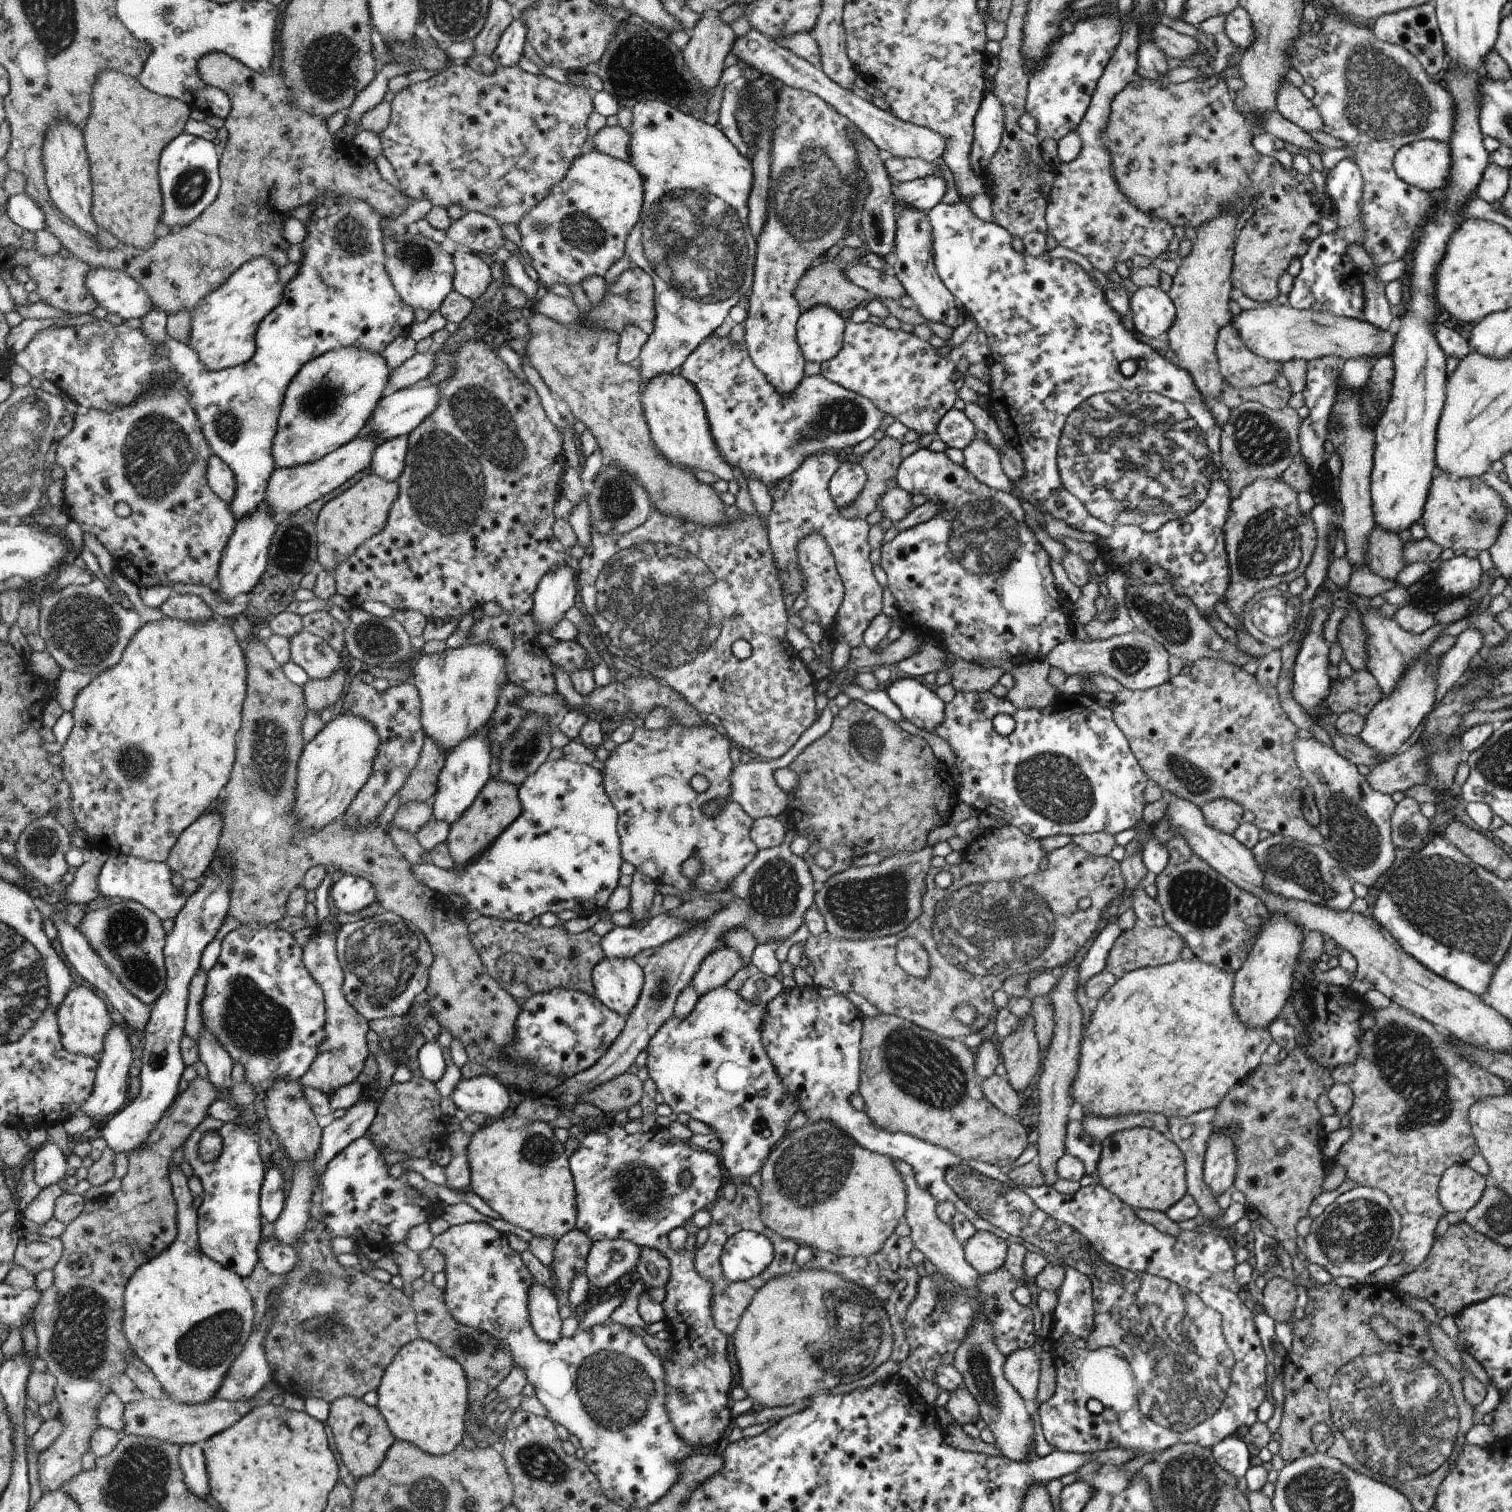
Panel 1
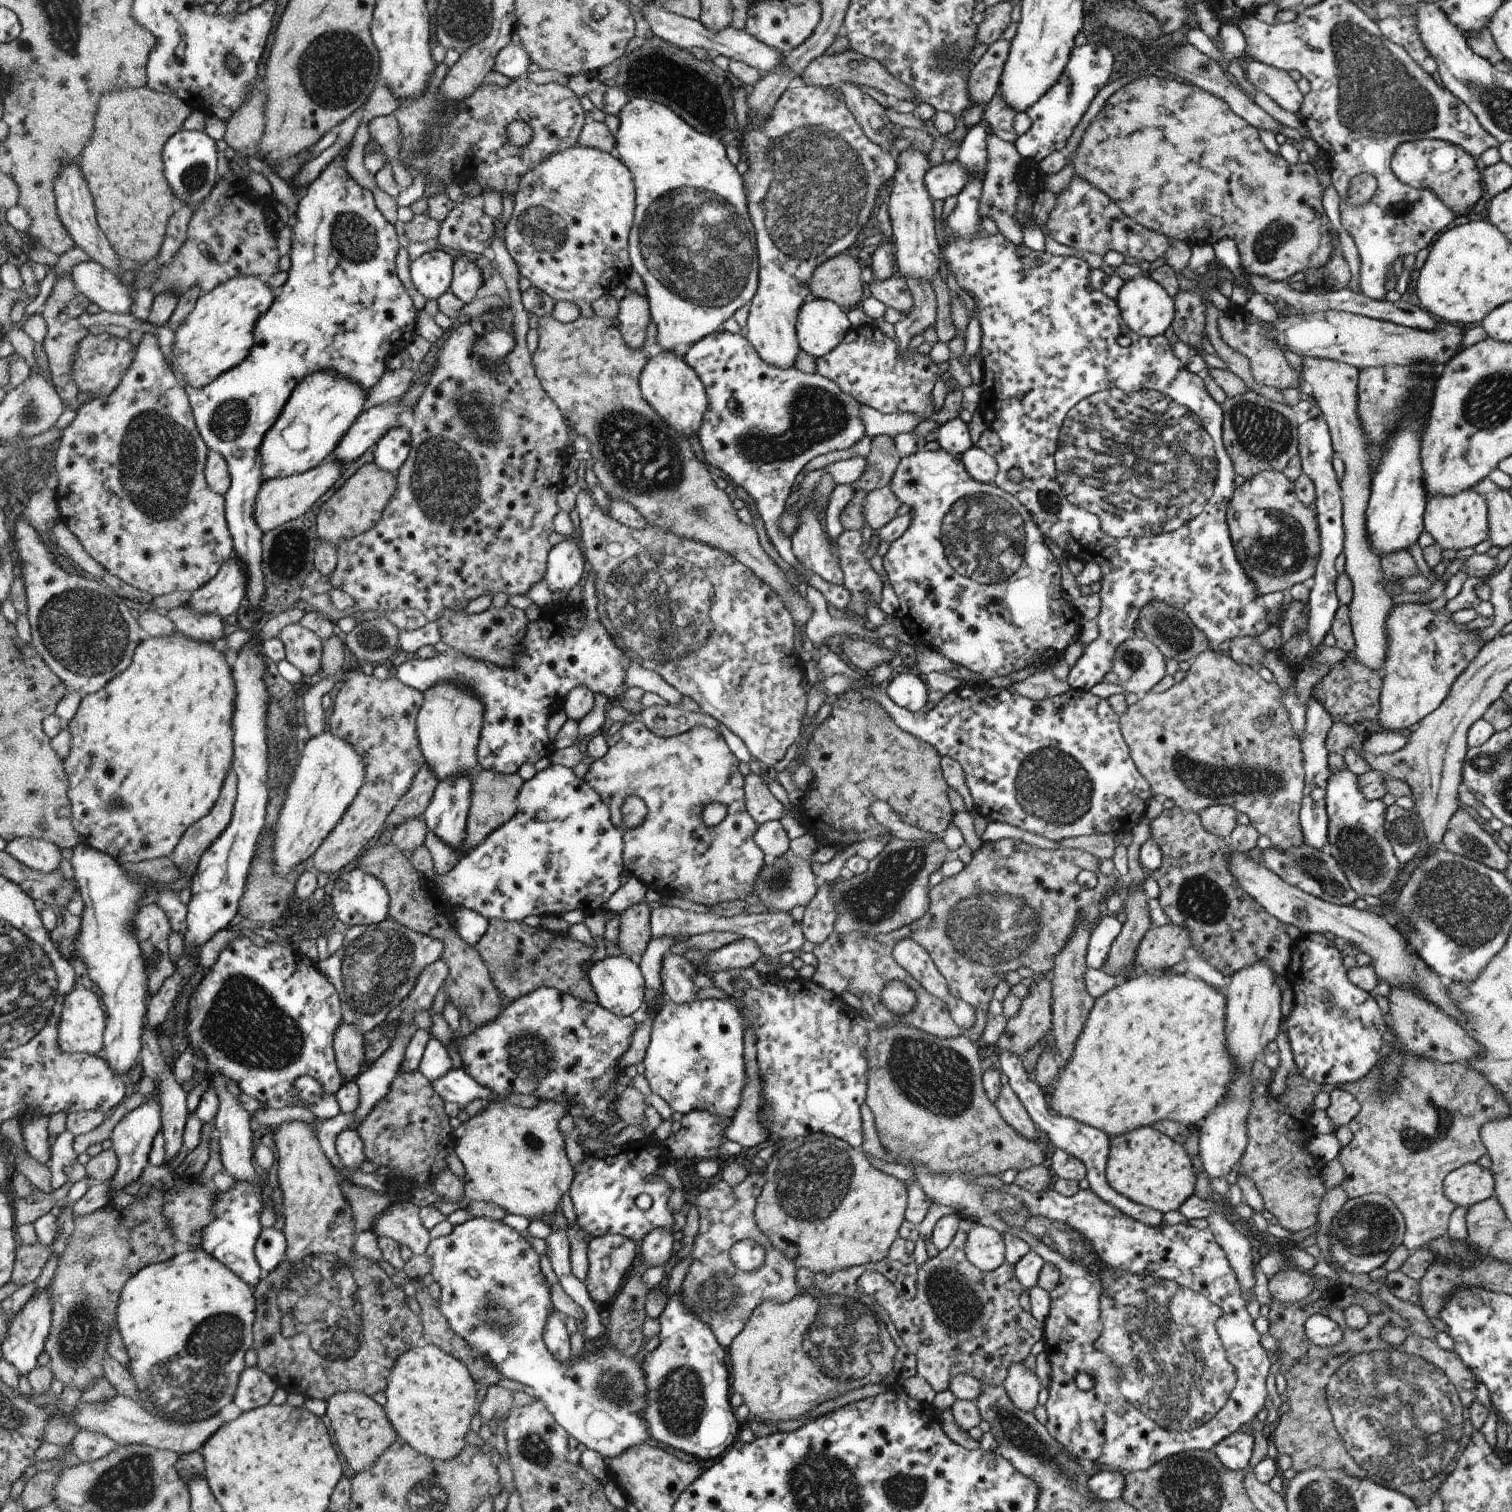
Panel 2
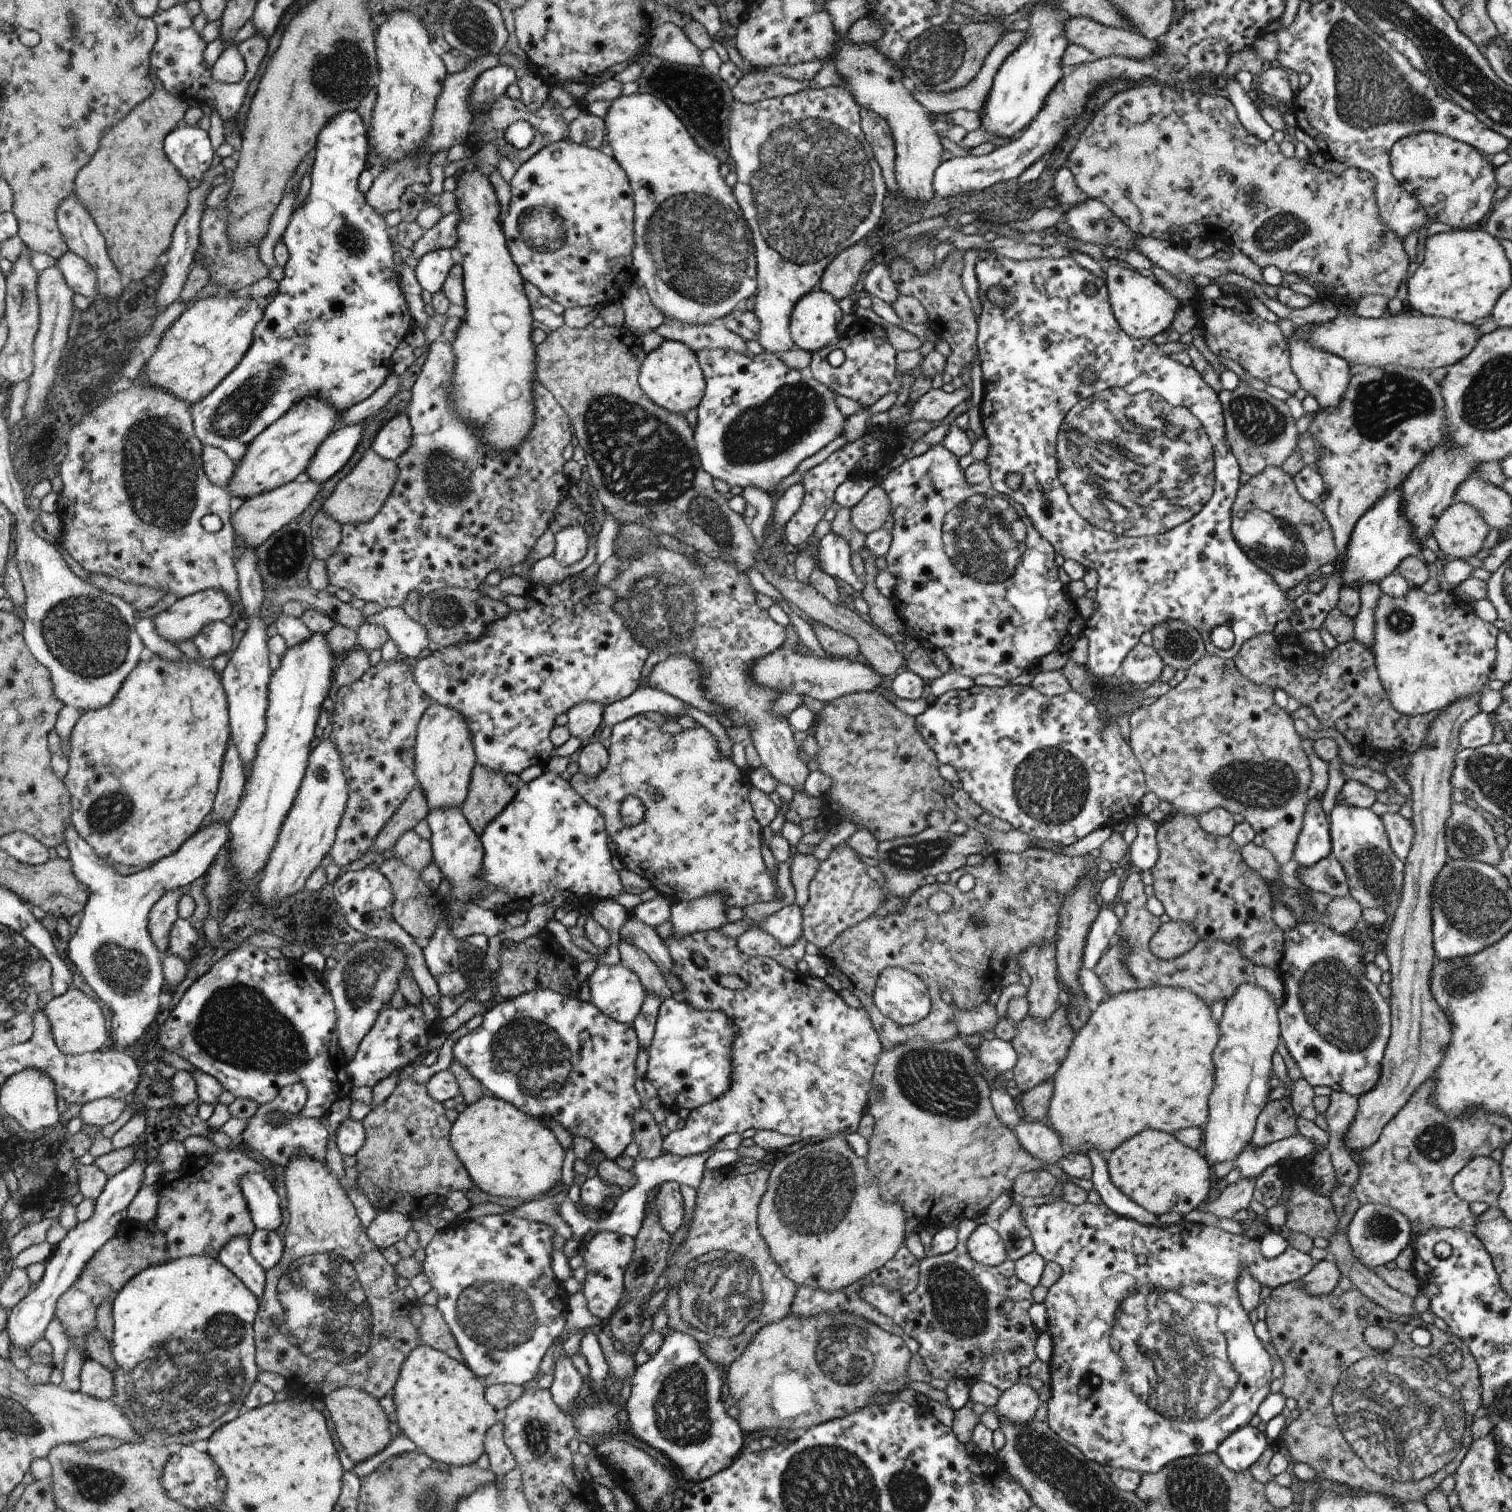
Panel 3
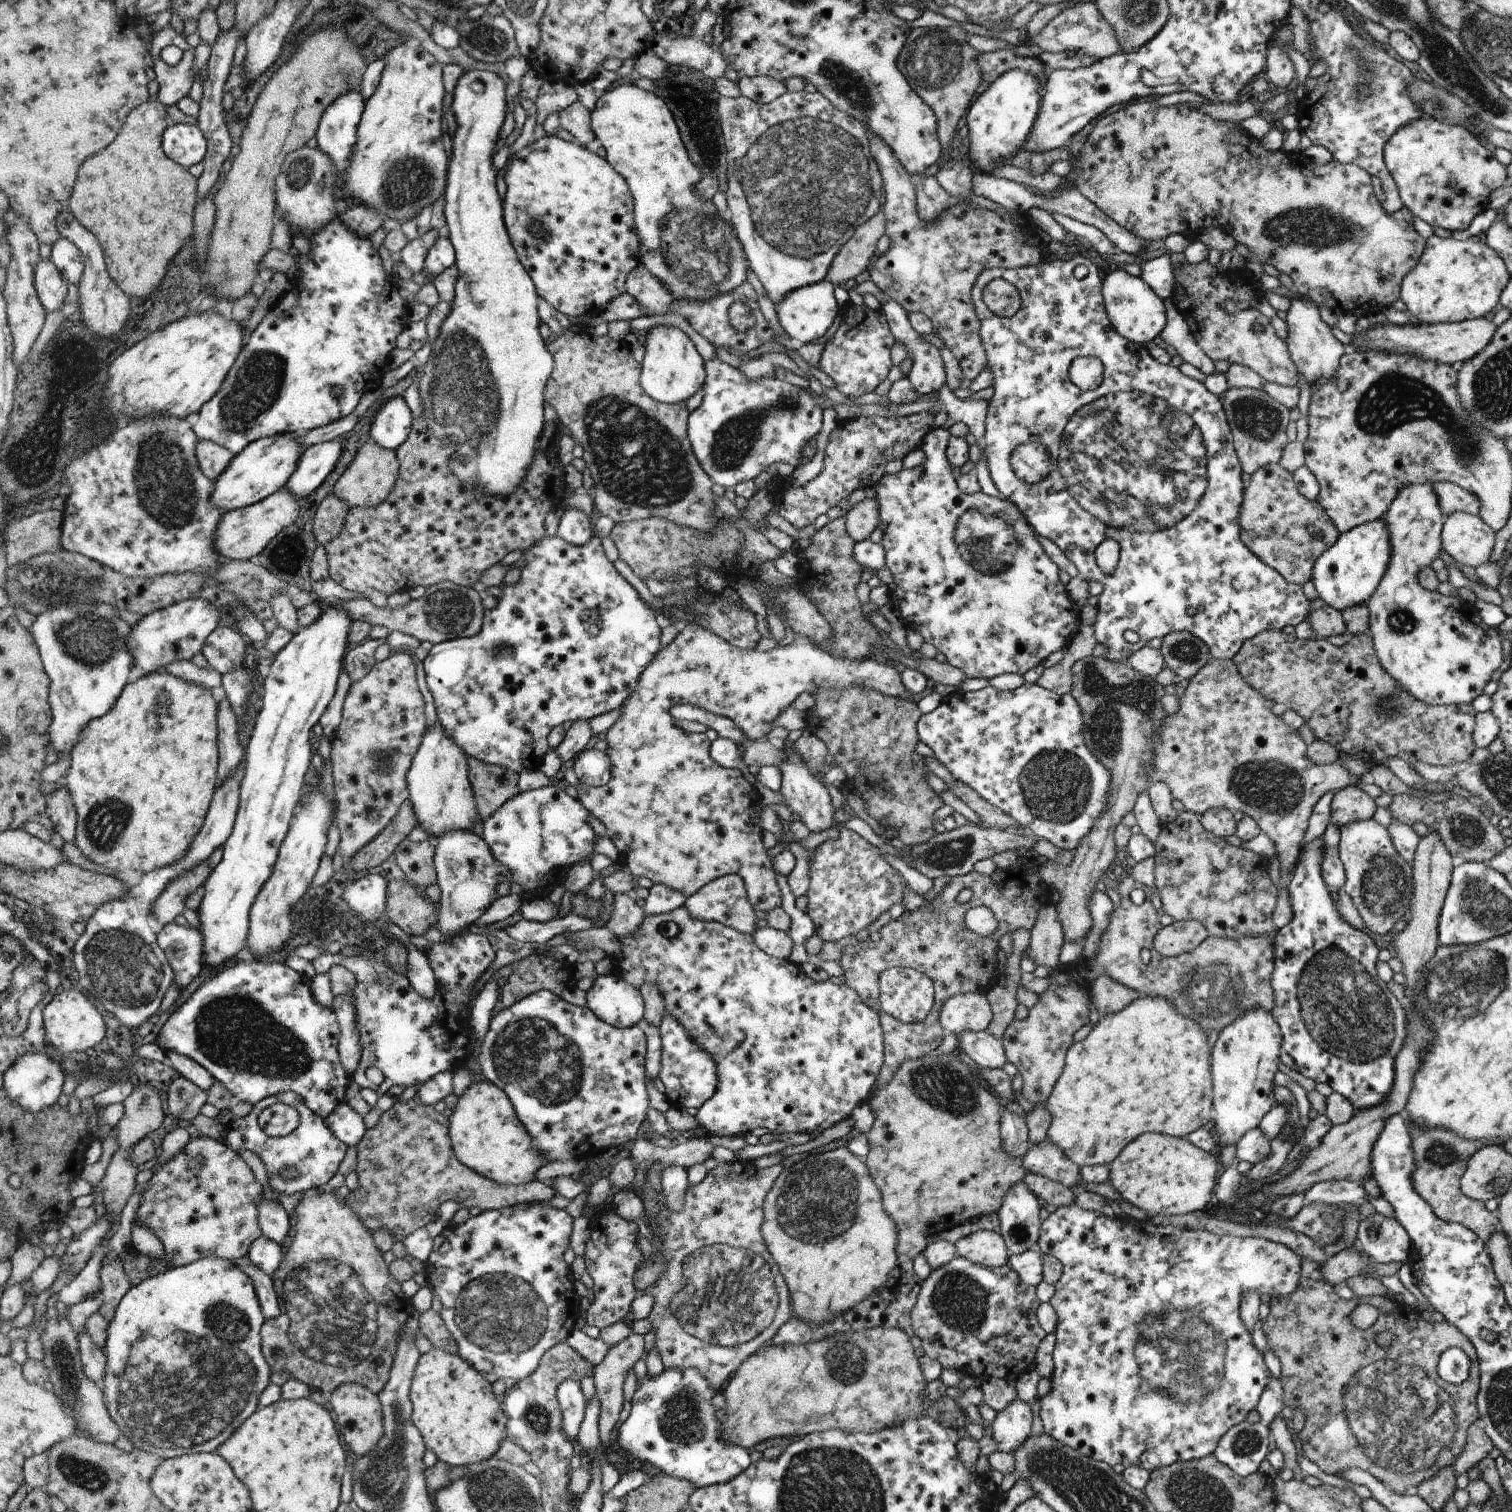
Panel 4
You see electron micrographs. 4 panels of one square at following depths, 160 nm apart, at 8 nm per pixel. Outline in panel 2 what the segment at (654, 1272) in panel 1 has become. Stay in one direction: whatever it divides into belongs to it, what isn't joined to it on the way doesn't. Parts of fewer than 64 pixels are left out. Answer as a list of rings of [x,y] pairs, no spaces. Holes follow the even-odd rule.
[[[655,1228],[650,1231],[640,1242],[644,1262],[650,1267],[666,1264],[674,1250],[673,1234],[674,1232],[667,1228]]]

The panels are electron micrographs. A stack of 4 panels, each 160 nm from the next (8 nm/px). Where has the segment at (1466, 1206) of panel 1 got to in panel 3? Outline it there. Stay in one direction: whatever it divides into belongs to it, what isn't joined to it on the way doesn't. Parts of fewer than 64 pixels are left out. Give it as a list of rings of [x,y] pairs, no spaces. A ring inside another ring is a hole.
[[[1492,1157],[1473,1158],[1452,1179],[1455,1193],[1467,1203],[1496,1203],[1502,1190],[1501,1164]]]

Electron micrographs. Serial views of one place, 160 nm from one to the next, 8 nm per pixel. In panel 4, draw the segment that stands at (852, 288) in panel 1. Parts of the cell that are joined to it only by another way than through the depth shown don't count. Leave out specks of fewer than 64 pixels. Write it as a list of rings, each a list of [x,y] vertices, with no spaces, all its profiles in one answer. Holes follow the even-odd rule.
[[[880,208],[874,216],[854,231],[849,242],[841,248],[826,276],[826,280],[835,287],[858,275],[864,275],[864,270],[868,270],[866,266],[876,252],[876,242],[884,236],[884,228],[887,227],[884,213]]]

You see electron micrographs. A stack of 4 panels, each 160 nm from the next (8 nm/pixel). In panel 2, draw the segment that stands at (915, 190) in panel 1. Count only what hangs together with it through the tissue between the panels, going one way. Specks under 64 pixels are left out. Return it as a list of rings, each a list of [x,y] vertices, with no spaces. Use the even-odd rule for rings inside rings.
[[[958,159],[944,161],[933,166],[924,179],[926,188],[933,200],[957,197],[969,182],[969,172]]]

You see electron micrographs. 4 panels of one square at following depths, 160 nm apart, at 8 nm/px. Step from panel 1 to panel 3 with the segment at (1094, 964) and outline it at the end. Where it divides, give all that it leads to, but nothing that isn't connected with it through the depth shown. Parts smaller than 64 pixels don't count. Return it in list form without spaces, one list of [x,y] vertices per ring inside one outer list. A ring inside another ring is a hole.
[[[1101,904],[1096,920],[1092,923],[1086,937],[1082,962],[1087,969],[1093,970],[1118,937],[1120,921],[1113,910]]]

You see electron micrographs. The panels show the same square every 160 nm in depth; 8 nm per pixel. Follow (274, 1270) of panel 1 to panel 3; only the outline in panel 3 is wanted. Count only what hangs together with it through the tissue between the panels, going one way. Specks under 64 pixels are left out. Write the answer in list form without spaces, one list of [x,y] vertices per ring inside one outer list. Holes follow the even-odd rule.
[[[257,1229],[249,1238],[250,1252],[263,1269],[275,1267],[283,1255],[283,1240],[276,1231]]]

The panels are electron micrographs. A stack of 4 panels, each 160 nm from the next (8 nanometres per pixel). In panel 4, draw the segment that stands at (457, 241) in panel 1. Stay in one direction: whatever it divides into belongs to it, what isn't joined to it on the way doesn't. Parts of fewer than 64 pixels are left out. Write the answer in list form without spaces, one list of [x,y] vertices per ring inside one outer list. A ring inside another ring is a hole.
[[[447,225],[428,231],[425,235],[411,240],[400,251],[401,260],[414,273],[422,273],[425,260],[430,247],[437,241],[440,235],[449,236]]]

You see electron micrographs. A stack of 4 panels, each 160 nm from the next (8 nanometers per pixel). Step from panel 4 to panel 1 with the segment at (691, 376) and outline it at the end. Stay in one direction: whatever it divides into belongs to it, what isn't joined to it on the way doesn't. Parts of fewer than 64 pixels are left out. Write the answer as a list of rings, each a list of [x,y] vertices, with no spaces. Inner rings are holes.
[[[680,372],[655,376],[642,389],[642,398],[651,436],[663,455],[677,467],[699,468],[722,480],[735,480],[733,468],[722,458],[713,439],[708,413],[701,393]]]

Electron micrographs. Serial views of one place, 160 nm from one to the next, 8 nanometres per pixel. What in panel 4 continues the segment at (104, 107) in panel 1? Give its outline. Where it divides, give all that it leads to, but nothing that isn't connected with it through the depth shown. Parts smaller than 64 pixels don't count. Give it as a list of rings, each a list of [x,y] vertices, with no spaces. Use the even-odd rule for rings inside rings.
[[[150,99],[145,103],[142,103],[140,107],[136,107],[133,111],[130,111],[128,118],[125,120],[124,126],[118,131],[118,136],[109,144],[108,147],[103,148],[100,152],[95,152],[90,158],[86,159],[81,164],[81,168],[77,174],[76,186],[73,188],[72,195],[70,195],[69,202],[66,210],[70,211],[77,221],[80,221],[84,228],[89,229],[94,233],[94,236],[101,243],[101,247],[105,253],[105,263],[108,265],[109,275],[113,278],[113,281],[125,292],[129,298],[142,298],[148,296],[157,286],[162,282],[164,275],[166,274],[166,268],[170,264],[170,260],[176,256],[176,252],[182,248],[182,244],[186,242],[186,238],[192,236],[192,214],[196,215],[196,203],[199,196],[197,195],[197,178],[194,177],[190,169],[185,169],[182,165],[179,165],[177,161],[170,160],[170,157],[166,156],[164,149],[162,148],[161,136],[164,134],[166,127],[166,105],[161,102]]]

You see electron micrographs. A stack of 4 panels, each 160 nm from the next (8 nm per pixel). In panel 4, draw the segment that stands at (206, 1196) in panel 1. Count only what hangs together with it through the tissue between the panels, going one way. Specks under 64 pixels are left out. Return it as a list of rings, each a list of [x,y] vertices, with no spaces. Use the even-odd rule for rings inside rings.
[[[248,1258],[238,1260],[237,1265],[252,1279],[265,1320],[276,1319],[280,1315],[280,1304],[274,1292],[273,1278],[266,1276],[257,1266],[250,1263]]]

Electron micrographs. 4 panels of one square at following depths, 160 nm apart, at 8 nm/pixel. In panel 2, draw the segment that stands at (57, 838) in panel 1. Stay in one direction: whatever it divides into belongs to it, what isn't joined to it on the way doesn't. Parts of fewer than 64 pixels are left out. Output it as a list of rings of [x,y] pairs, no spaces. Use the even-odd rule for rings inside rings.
[[[20,837],[10,841],[7,851],[16,856],[20,862],[44,872],[58,869],[62,858],[61,848],[36,837]]]

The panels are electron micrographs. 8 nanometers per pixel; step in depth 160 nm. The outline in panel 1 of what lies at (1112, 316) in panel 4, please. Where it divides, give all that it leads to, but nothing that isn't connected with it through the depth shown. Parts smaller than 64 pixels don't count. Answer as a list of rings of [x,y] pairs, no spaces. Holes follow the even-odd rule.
[[[1160,286],[1142,287],[1129,298],[1130,315],[1134,330],[1148,338],[1156,338],[1172,326],[1176,307]]]

